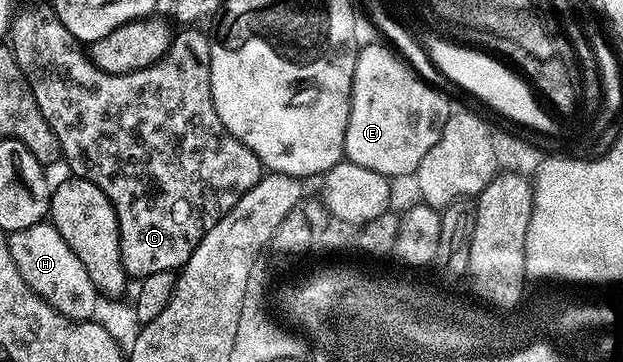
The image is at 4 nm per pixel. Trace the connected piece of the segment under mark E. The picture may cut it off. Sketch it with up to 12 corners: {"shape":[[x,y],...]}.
{"shape":[[382,41],[360,46],[346,161],[414,175],[451,102]]}

